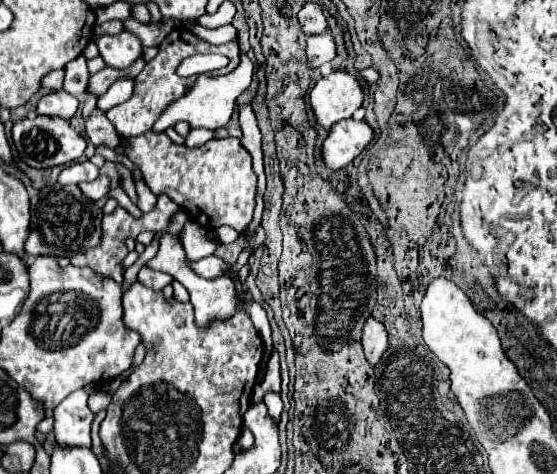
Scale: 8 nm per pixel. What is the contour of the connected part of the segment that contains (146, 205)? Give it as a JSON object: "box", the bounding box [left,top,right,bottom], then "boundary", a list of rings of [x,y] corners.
{"box":[135,168,157,212],"boundary":[[[139,168],[135,170],[135,188],[137,188],[137,194],[139,194],[139,208],[141,208],[143,212],[151,212],[151,210],[155,208],[157,196],[155,196],[151,190],[147,190],[147,186],[145,186],[143,178],[141,178]]]}

